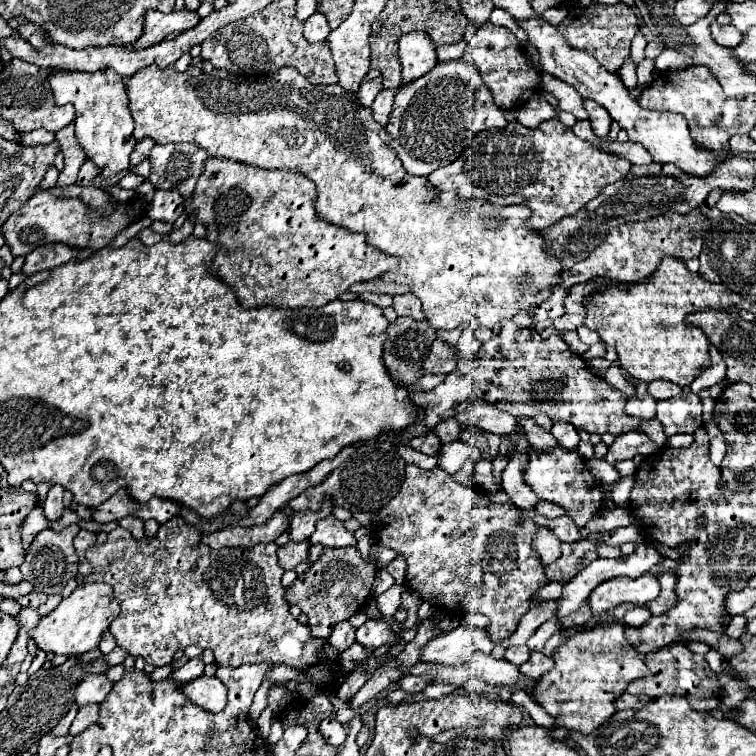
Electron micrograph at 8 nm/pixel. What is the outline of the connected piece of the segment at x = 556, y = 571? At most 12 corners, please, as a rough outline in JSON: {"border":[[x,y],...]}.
{"border":[[590,542],[562,544],[546,566],[548,578],[568,582],[596,558]]}

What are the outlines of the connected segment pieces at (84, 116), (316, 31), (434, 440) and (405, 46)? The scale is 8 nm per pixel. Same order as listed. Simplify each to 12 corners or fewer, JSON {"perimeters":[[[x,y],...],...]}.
{"perimeters":[[[52,70],[56,104],[108,178],[130,168],[134,120],[122,76]],[[314,12],[304,22],[308,42],[324,42],[330,28],[324,14]],[[428,432],[410,442],[422,454],[436,454],[442,444]],[[428,34],[400,36],[398,58],[406,84],[438,62]]]}

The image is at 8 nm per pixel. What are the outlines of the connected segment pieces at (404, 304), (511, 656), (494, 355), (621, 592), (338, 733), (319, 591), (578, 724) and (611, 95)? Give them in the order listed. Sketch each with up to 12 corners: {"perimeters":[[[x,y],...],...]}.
{"perimeters":[[[414,294],[394,298],[398,316],[424,320],[422,302]],[[510,646],[504,654],[516,666],[530,656],[528,646]],[[504,319],[410,398],[426,426],[479,398],[590,434],[668,436],[558,336]],[[650,572],[618,576],[588,598],[600,616],[622,602],[646,604],[660,594]],[[336,712],[320,722],[320,734],[330,746],[342,746],[342,726]],[[324,548],[286,588],[328,638],[366,606],[376,568],[358,548]],[[602,622],[566,640],[532,698],[590,734],[648,666]],[[518,24],[542,70],[602,104],[654,162],[708,176],[722,156],[684,116],[644,110],[616,74],[552,24]]]}

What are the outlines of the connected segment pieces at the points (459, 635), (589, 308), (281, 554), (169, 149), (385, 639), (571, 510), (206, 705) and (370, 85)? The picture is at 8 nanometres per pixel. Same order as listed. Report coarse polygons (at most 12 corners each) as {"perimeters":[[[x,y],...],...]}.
{"perimeters":[[[458,626],[420,648],[422,662],[462,664],[492,652],[486,632]],[[682,260],[588,300],[586,326],[638,382],[692,384],[708,282]],[[288,542],[278,550],[284,570],[294,570],[308,558],[310,542]],[[156,144],[150,182],[184,200],[208,152],[196,144]],[[368,620],[356,630],[366,648],[396,644],[396,632],[384,620]],[[532,448],[528,484],[578,528],[604,494],[578,450]],[[200,676],[180,690],[198,706],[220,712],[227,688],[216,677]],[[382,78],[362,82],[356,98],[368,108],[380,90]]]}

